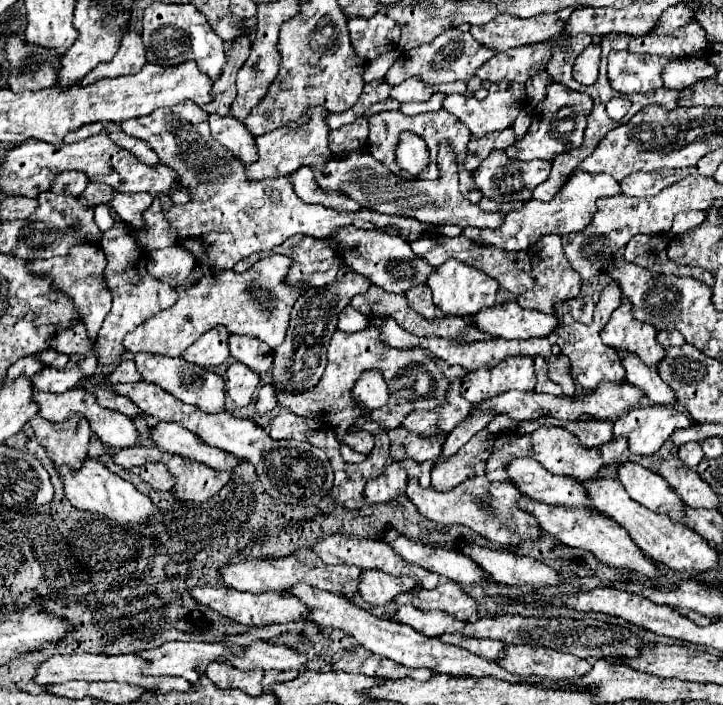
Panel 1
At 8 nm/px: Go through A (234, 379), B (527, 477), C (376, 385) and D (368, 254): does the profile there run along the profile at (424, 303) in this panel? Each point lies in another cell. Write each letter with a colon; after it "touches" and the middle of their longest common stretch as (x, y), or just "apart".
A: apart
B: apart
C: apart
D: touches (415, 286)

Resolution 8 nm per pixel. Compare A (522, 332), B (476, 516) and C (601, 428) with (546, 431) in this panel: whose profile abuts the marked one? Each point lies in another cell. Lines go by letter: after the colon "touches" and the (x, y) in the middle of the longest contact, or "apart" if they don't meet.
A: apart
B: touches (495, 481)
C: touches (578, 440)

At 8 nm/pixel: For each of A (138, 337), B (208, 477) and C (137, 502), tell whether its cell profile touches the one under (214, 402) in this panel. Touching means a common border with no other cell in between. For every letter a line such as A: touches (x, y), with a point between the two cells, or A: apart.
A: touches (159, 354)
B: apart
C: apart

